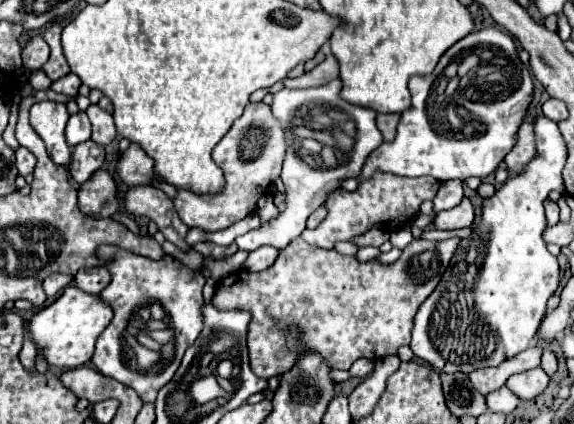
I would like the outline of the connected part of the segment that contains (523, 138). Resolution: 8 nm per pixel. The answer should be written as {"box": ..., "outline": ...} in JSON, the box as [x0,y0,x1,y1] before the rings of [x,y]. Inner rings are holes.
{"box":[504,115,534,173],"outline":[[[526,115],[520,133],[518,133],[518,143],[516,147],[506,155],[504,163],[506,169],[520,173],[522,167],[534,157],[534,119],[532,115]]]}

